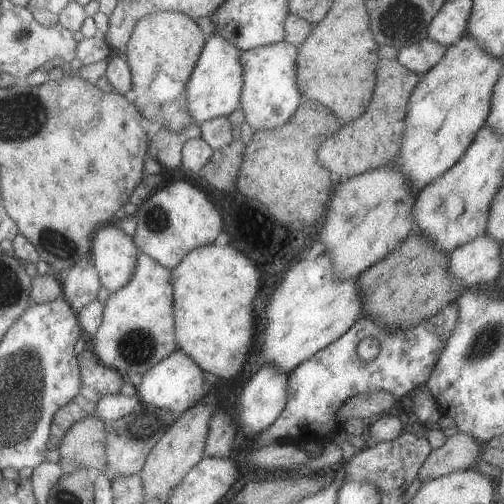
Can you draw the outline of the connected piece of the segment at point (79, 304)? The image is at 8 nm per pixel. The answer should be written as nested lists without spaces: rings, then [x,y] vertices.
[[[94,265],[90,268],[74,266],[63,280],[63,297],[78,314],[78,311],[97,299],[100,287],[100,277]]]

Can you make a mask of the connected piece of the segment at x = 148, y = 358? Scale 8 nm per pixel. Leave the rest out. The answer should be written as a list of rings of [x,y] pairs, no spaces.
[[[138,253],[134,276],[120,290],[111,293],[103,321],[92,340],[92,350],[106,366],[124,374],[144,374],[173,352],[180,350],[175,335],[175,314],[171,269],[146,253]]]

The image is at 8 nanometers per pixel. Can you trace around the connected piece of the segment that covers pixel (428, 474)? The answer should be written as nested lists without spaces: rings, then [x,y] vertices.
[[[460,431],[448,436],[447,441],[440,448],[433,449],[420,467],[417,478],[421,486],[451,472],[468,469],[478,460],[482,447],[472,435]]]

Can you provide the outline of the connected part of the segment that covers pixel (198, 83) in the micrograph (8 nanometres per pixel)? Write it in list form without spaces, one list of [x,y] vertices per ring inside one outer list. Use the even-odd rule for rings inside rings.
[[[213,34],[205,42],[197,65],[187,82],[187,109],[198,124],[204,121],[228,117],[234,110],[241,108],[241,97],[245,83],[241,52],[233,42],[227,41],[221,34]]]

